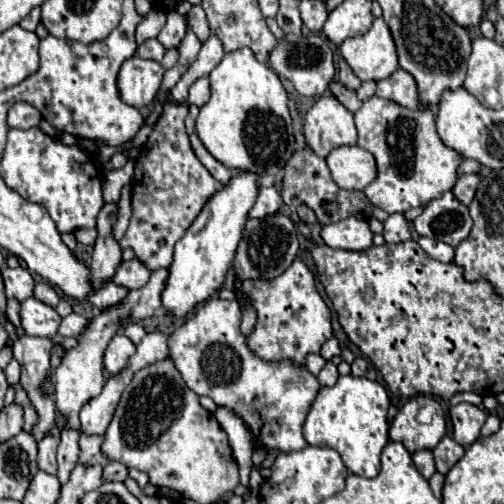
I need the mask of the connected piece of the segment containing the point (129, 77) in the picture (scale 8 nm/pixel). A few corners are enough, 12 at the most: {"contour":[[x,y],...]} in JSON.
{"contour":[[138,55],[122,63],[118,91],[132,107],[150,105],[164,67]]}

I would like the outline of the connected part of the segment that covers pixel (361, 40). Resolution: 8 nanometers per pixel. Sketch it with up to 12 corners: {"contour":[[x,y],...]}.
{"contour":[[384,19],[346,39],[338,51],[360,81],[398,69]]}

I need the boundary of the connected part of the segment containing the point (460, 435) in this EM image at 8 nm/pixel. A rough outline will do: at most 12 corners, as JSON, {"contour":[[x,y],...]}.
{"contour":[[470,403],[454,405],[450,419],[462,447],[478,439],[486,411]]}

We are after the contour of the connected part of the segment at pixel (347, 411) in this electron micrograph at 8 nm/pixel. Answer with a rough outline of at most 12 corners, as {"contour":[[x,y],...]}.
{"contour":[[338,377],[302,425],[372,479],[388,443],[388,393]]}

